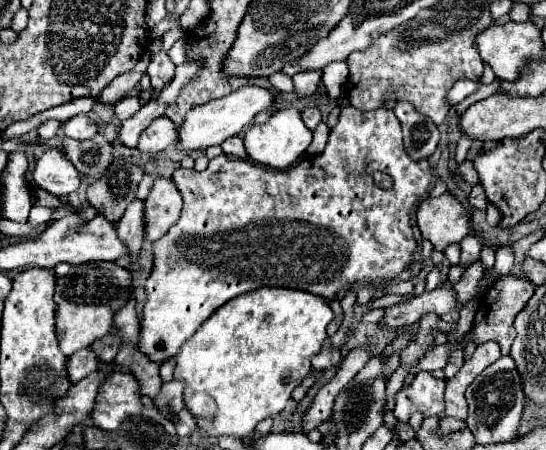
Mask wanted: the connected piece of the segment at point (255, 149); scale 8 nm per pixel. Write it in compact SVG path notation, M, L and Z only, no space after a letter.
M287 107L287 109L275 111L267 123L253 125L245 133L243 141L245 141L247 153L253 161L273 167L273 169L285 169L285 167L291 167L307 151L307 147L313 141L313 131L303 123L301 113L295 107Z

